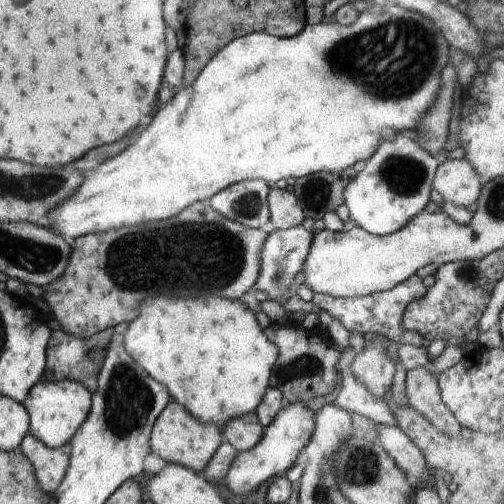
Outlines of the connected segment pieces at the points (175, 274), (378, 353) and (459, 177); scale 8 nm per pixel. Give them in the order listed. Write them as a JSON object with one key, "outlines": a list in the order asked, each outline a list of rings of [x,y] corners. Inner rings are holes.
{"outlines":[[[[209,200],[191,204],[180,214],[162,219],[162,222],[136,226],[120,226],[108,234],[96,232],[78,236],[74,240],[65,272],[43,287],[44,294],[41,297],[50,306],[53,318],[60,322],[65,333],[78,338],[90,338],[116,324],[130,323],[138,316],[140,302],[146,298],[214,296],[239,300],[243,294],[254,289],[260,276],[260,252],[269,234],[266,230],[246,228],[222,216],[212,208]]],[[[376,338],[366,344],[362,352],[357,352],[348,368],[352,376],[366,386],[374,397],[381,398],[388,392],[394,376],[394,361],[388,357],[388,344]]],[[[465,158],[448,159],[440,162],[432,181],[432,188],[443,200],[468,208],[477,202],[483,182],[480,174]]]]}

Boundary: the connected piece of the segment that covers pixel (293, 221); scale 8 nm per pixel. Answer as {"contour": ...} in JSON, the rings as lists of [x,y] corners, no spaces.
{"contour":[[[270,186],[267,201],[269,221],[272,222],[275,230],[301,225],[305,219],[302,208],[298,206],[296,196],[292,192],[288,192],[288,188],[280,189]]]}

